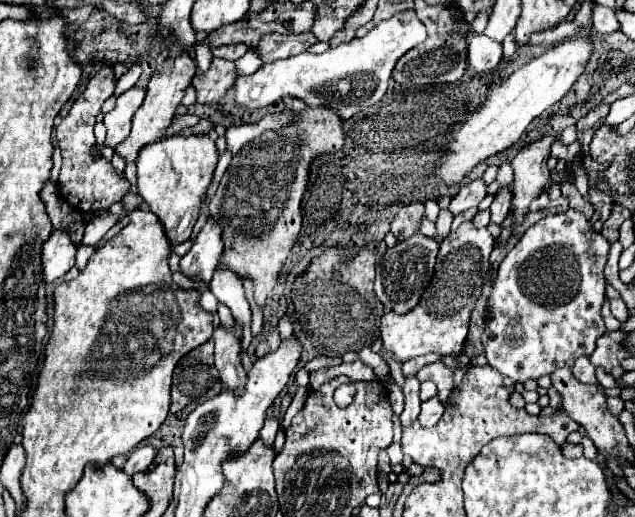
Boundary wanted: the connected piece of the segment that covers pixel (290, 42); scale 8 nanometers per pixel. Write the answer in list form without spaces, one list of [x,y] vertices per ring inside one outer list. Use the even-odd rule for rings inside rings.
[[[267,34],[263,36],[263,40],[257,46],[259,56],[263,58],[263,62],[273,62],[273,60],[281,60],[281,58],[289,58],[295,56],[299,52],[305,52],[309,46],[317,42],[313,38],[313,34],[288,35]]]

